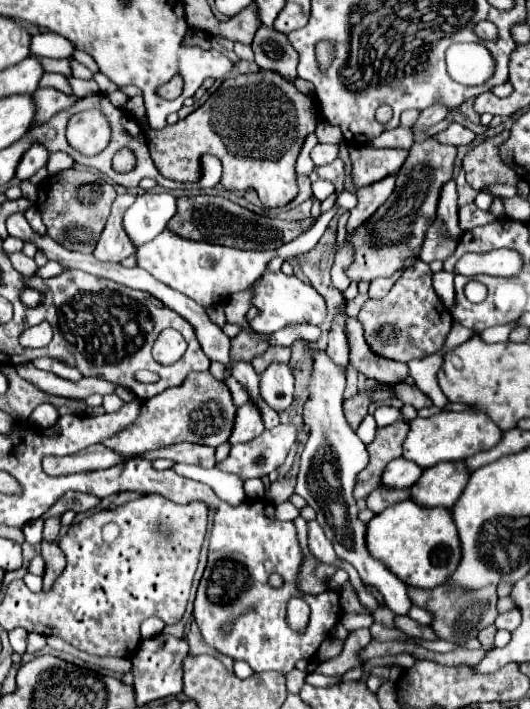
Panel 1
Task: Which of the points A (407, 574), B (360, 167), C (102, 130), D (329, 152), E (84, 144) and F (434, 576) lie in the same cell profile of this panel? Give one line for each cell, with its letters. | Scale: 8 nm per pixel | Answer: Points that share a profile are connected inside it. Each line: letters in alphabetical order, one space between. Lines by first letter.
A F
B
C E
D

